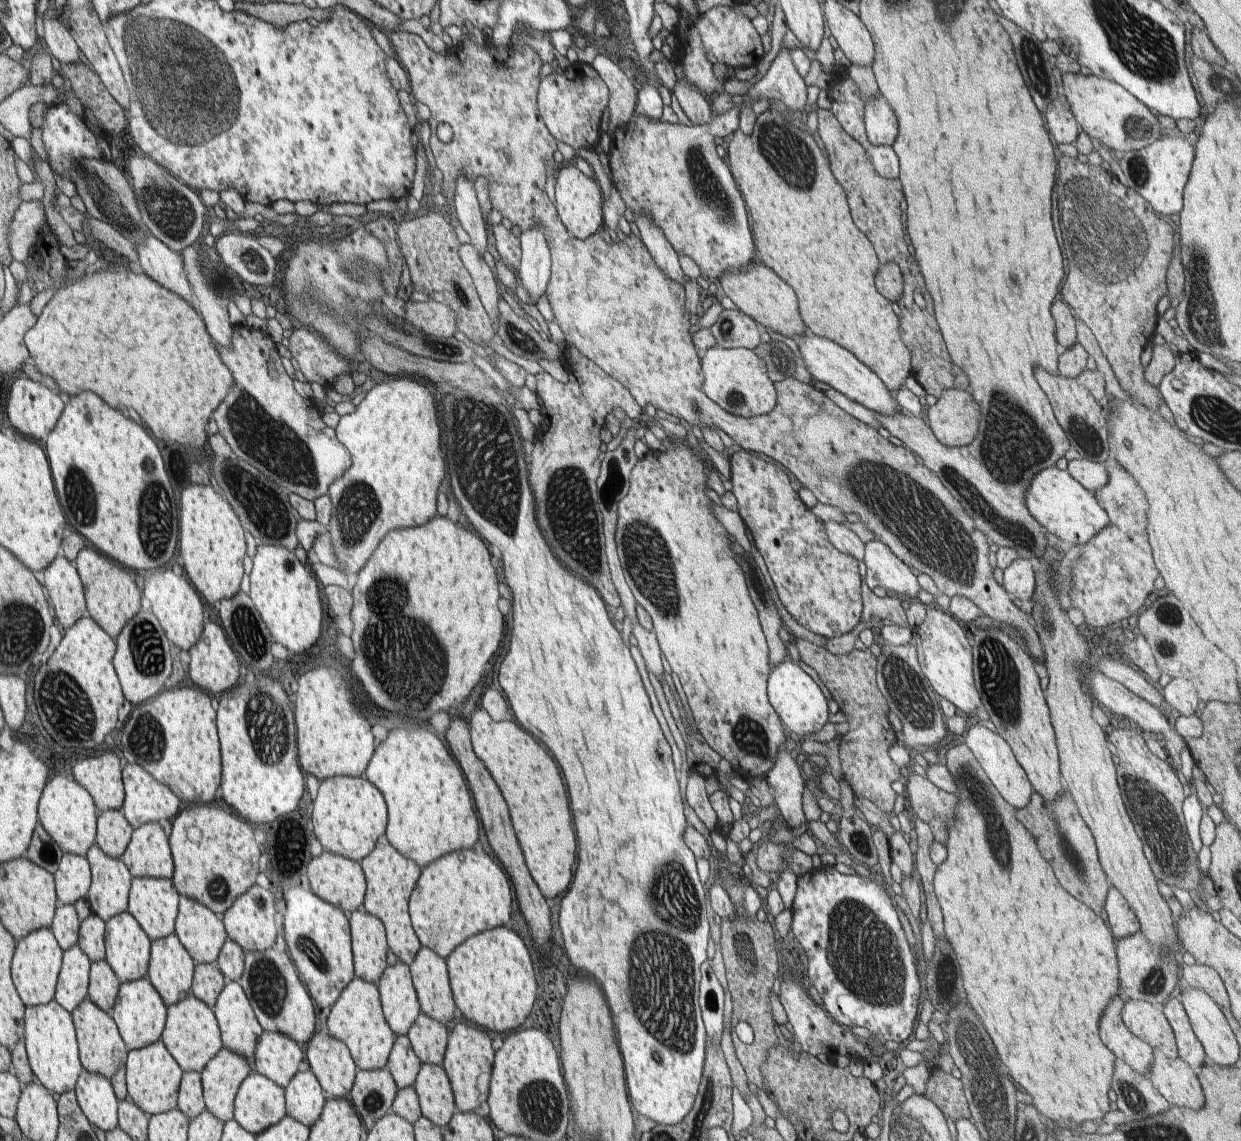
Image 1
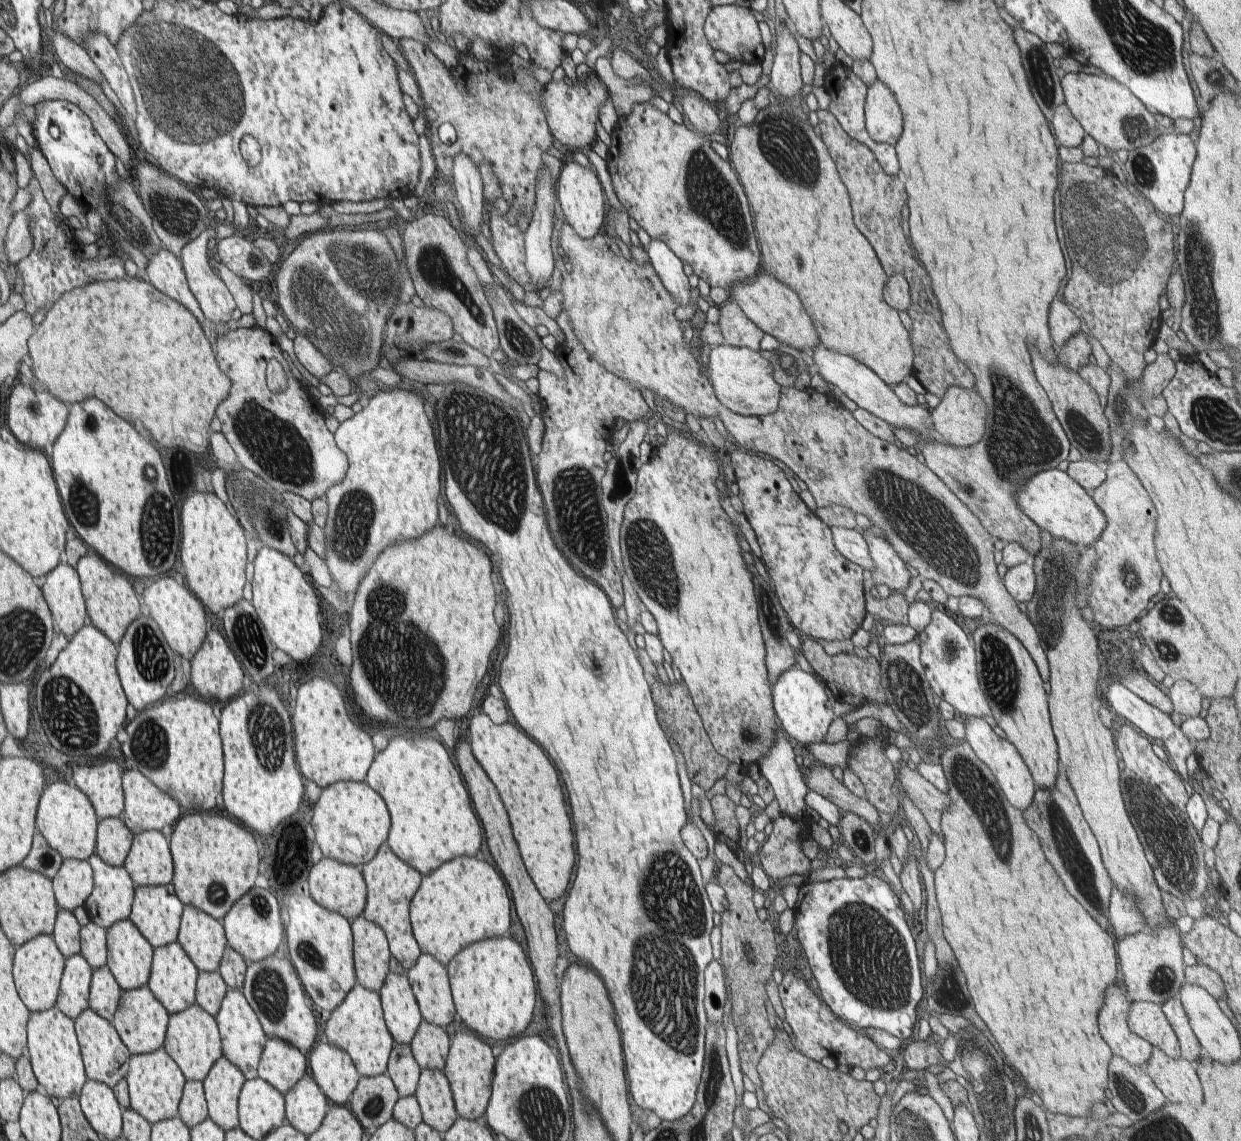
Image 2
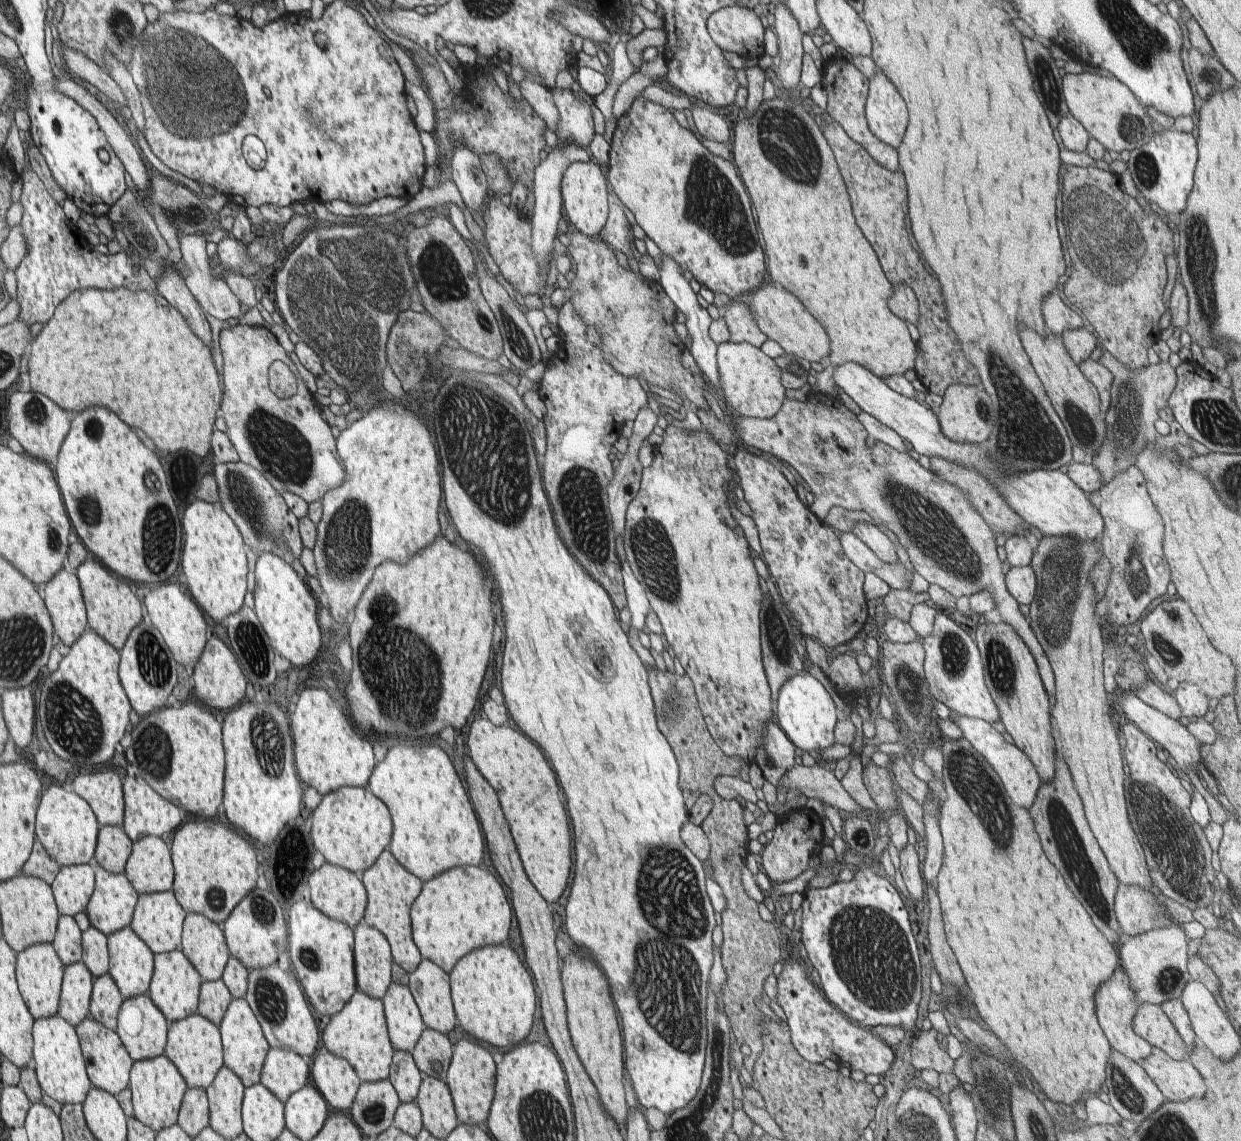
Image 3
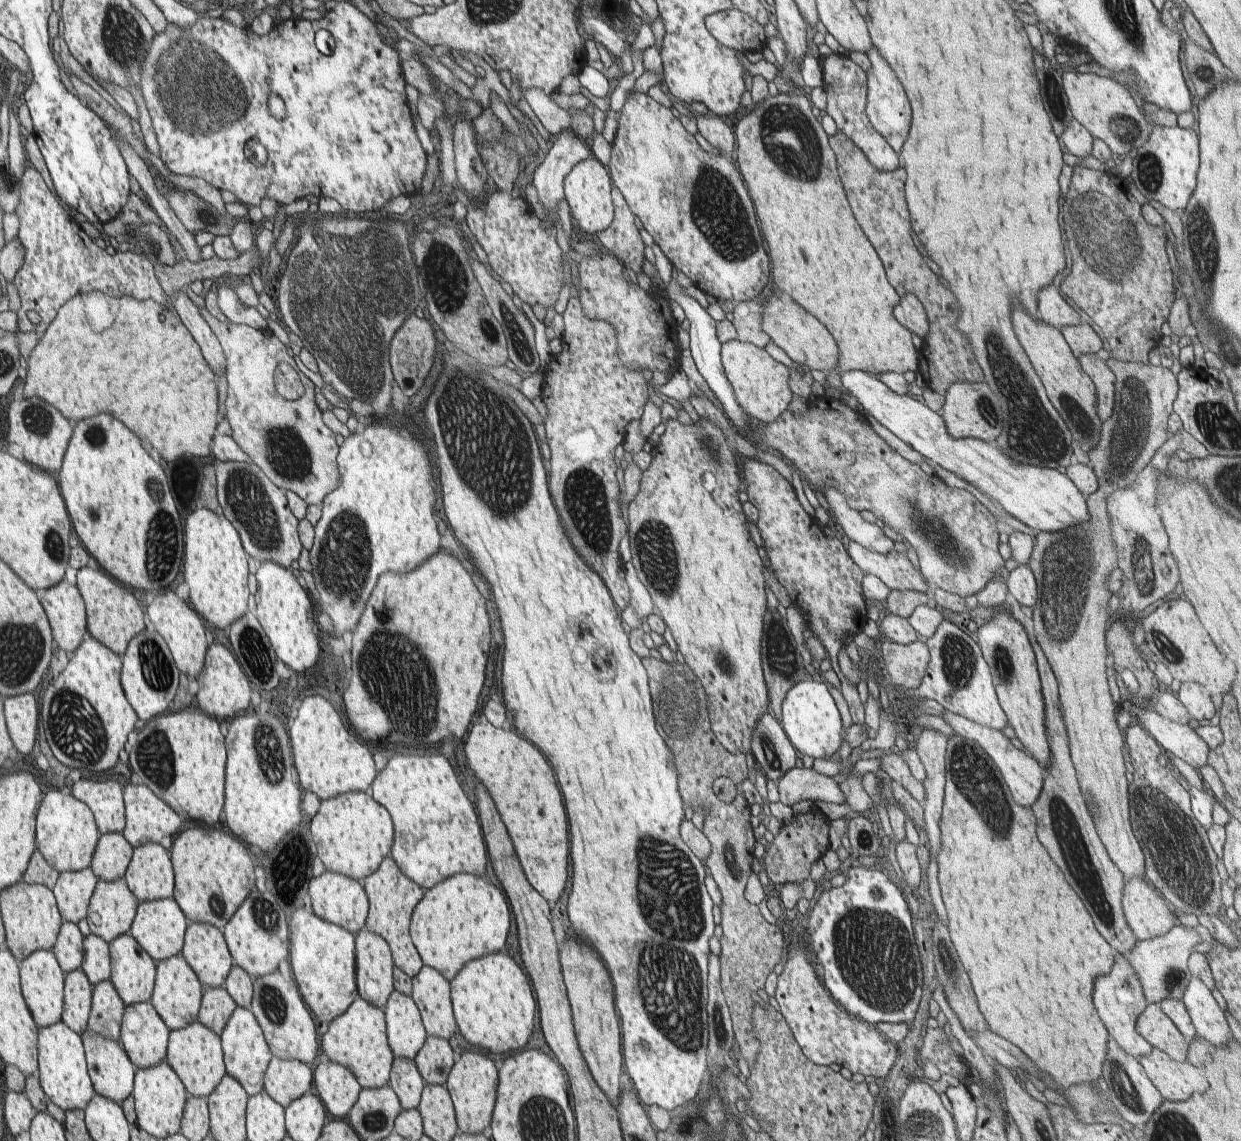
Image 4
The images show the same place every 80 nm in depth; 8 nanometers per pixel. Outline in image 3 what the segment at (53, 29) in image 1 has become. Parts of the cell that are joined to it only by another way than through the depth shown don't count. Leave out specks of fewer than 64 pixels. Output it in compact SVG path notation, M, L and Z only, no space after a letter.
M62 44L63 62L69 73L76 74L96 86L100 92L104 92L110 100L121 106L128 107L127 98L116 81L100 68L92 59L83 55L80 51L75 51Z

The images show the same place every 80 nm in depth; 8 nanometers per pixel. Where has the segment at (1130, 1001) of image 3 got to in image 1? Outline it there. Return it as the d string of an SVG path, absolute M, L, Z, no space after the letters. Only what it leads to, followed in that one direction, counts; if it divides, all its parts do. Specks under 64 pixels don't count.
M1118 994L1106 1006L1099 1022L1099 1035L1102 1042L1138 1073L1148 1075L1153 1064L1154 1049L1138 1038L1124 1024L1122 1018L1125 1001Z

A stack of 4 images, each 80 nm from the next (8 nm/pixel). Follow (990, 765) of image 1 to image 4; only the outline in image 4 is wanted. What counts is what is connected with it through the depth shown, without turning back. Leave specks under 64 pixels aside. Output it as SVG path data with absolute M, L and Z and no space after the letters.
M946 709L942 711L941 717L950 728L954 729L956 735L963 736L969 741L977 742L991 756L996 768L1003 776L1004 784L1006 784L1008 792L1020 806L1031 807L1036 802L1038 795L1043 789L1045 768L1034 757L1028 756L1027 753L1016 748L1002 731L976 724L966 717Z

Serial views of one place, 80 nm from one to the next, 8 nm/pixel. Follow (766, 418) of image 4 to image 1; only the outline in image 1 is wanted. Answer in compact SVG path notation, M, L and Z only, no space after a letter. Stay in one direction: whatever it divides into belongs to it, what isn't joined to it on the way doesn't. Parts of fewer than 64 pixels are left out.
M710 347L701 356L703 391L718 406L739 417L768 414L777 405L775 382L768 376L767 364L752 349Z

